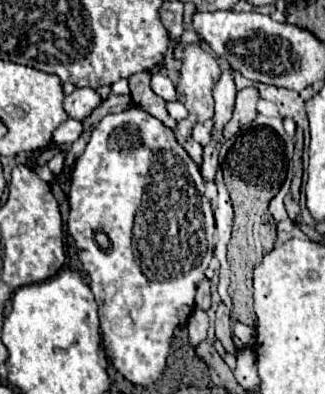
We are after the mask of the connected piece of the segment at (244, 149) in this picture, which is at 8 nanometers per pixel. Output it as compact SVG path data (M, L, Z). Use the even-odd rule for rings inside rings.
M257 115L257 119L249 127L241 129L241 133L233 141L233 147L227 151L221 163L225 184L221 180L223 187L217 187L217 189L225 189L229 201L231 199L234 221L231 225L232 236L229 237L229 263L221 257L218 293L221 289L221 293L227 295L229 287L229 303L233 305L231 317L247 326L255 327L257 324L257 317L253 310L253 270L259 262L258 259L263 259L263 255L273 249L275 235L277 235L275 219L269 213L269 201L281 189L287 177L291 159L293 159L293 139L287 137L283 129L283 119ZM229 265L233 271L231 282Z

